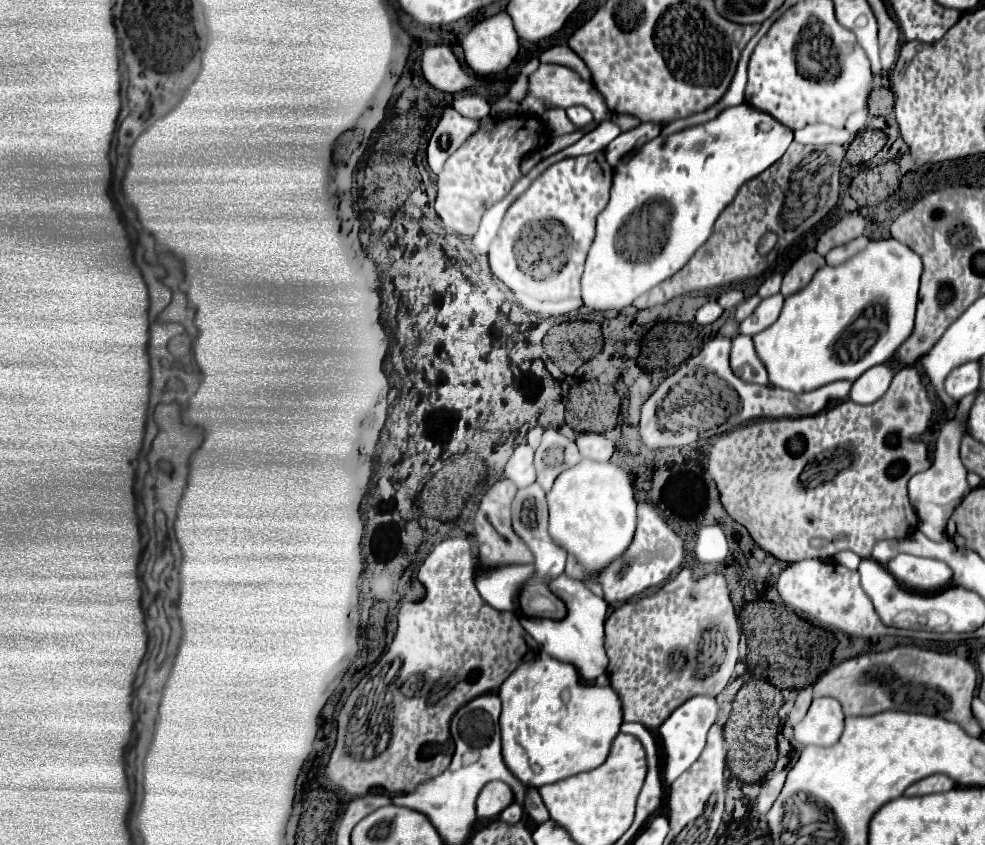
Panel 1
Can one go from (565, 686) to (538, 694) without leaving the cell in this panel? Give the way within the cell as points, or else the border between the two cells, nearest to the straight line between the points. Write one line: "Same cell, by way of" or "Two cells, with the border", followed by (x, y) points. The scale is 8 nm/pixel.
Same cell, by way of (549, 685)

